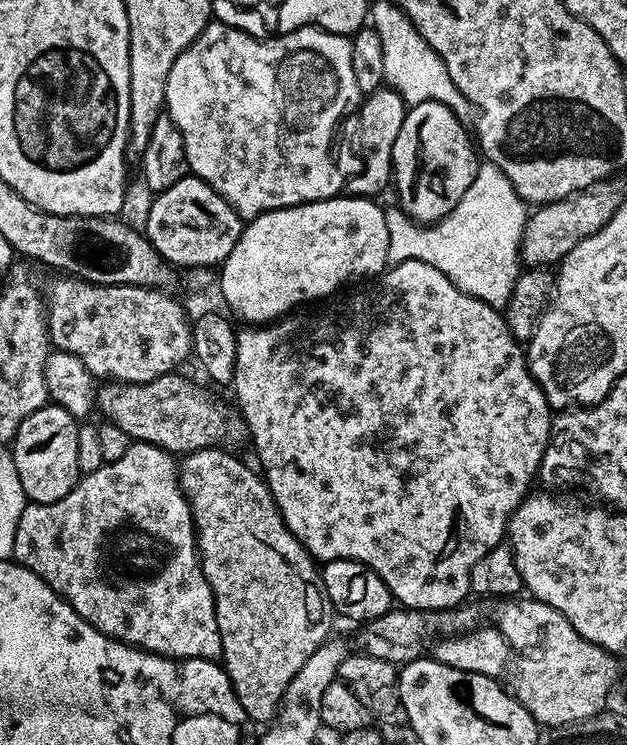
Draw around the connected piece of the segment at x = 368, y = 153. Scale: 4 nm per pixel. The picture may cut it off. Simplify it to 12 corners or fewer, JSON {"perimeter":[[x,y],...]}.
{"perimeter":[[383,86],[363,97],[360,156],[350,196],[379,197],[406,105]]}

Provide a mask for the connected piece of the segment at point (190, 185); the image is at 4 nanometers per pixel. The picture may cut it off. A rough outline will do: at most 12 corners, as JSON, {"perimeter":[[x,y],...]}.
{"perimeter":[[191,174],[153,200],[148,241],[184,270],[223,265],[240,215]]}

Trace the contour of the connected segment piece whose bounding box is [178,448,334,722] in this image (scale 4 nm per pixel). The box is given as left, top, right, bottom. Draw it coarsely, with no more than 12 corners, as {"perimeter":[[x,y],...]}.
{"perimeter":[[187,453],[222,667],[268,722],[329,639],[317,561],[263,475]]}

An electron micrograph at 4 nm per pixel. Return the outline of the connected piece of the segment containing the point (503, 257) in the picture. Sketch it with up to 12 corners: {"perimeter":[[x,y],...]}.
{"perimeter":[[498,166],[434,224],[386,211],[388,258],[503,310],[530,215]]}

